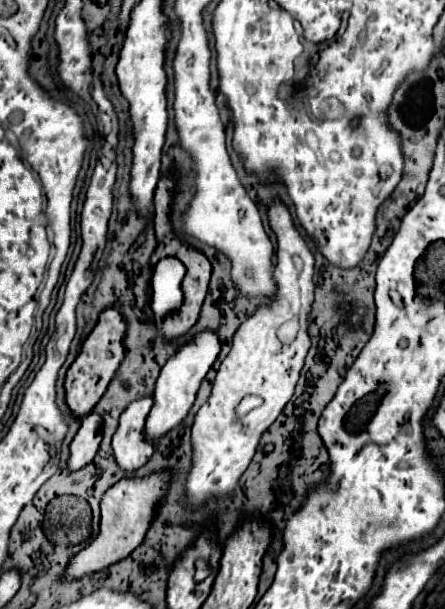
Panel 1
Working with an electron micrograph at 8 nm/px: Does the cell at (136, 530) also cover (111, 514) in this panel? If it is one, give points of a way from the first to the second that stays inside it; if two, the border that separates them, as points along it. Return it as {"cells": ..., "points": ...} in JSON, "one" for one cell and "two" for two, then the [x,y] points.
{"cells":"one","points":[[124,521]]}

